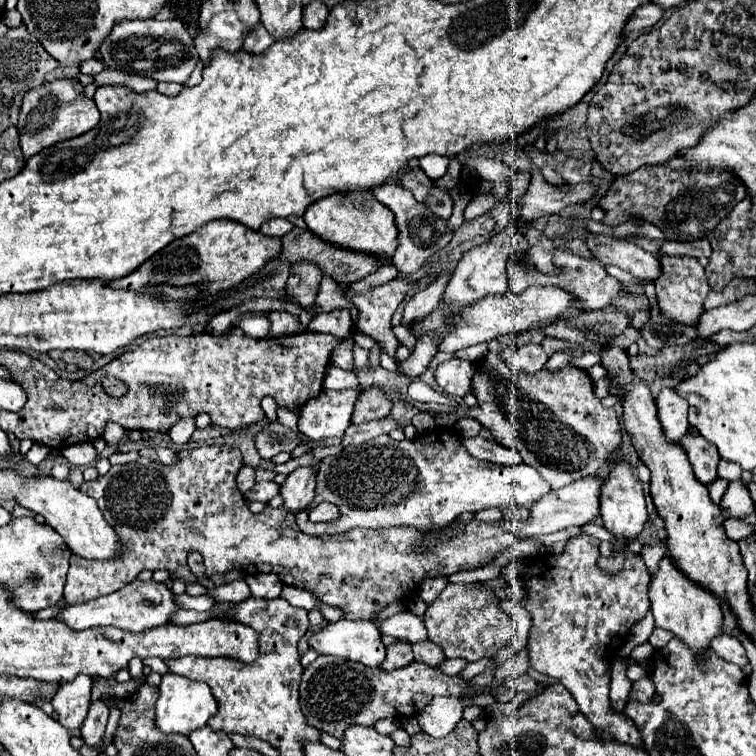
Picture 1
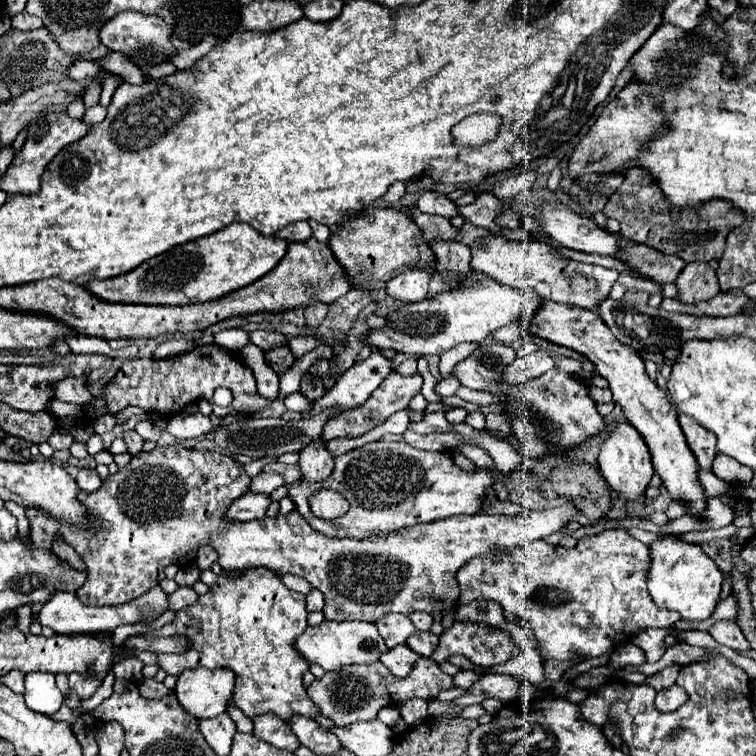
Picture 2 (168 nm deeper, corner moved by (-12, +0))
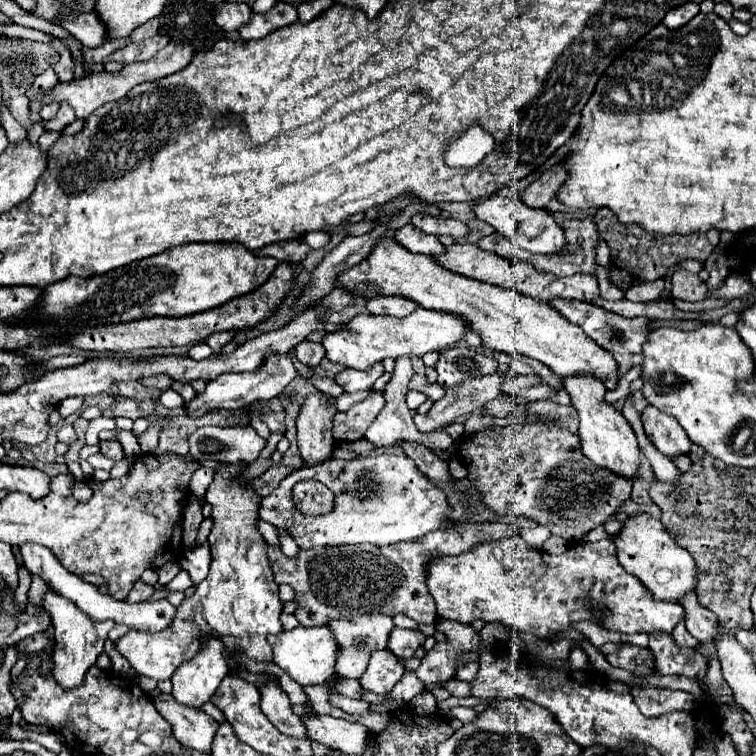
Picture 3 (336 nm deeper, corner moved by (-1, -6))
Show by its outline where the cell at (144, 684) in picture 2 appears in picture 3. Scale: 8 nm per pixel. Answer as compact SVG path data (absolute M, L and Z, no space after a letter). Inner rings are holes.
M161 694L153 700L157 712L171 724L173 736L185 746L209 754L213 734L217 732L217 722L199 708L179 704L173 694Z

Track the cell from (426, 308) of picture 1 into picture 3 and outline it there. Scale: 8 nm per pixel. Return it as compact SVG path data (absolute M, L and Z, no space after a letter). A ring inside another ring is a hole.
M411 224L399 228L393 238L395 238L395 242L399 242L399 244L401 244L403 248L407 248L409 252L415 250L415 252L433 256L433 254L441 254L441 250L443 250L443 244L439 242L437 236L429 236L429 234L421 232L421 230L413 228Z

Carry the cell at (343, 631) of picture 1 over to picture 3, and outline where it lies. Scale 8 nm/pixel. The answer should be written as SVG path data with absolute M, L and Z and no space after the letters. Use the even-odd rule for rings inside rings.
M297 626L289 632L281 634L271 634L267 642L273 648L273 662L285 670L297 684L309 686L309 684L321 684L329 682L333 678L333 668L335 668L335 656L337 656L337 642L333 640L331 632L327 626Z

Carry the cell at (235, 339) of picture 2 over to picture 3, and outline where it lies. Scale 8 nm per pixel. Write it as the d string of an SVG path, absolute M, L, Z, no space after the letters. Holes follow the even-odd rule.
M199 342L199 344L195 344L191 350L189 350L189 356L193 358L193 360L203 360L203 358L207 358L207 356L211 356L213 354L213 350L205 344L205 342Z

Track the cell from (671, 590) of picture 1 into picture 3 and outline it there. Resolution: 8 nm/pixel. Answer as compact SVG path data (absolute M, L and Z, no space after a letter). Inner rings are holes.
M651 514L629 516L623 522L621 532L615 536L619 564L633 576L637 576L645 588L657 598L667 602L679 602L687 592L695 590L695 562L691 554L681 548L665 530L665 526Z

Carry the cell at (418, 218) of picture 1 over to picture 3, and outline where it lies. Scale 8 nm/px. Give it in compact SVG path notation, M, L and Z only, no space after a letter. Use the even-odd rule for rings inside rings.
M385 296L385 298L367 300L367 310L369 310L371 314L389 314L389 316L405 318L405 316L409 316L415 308L417 308L417 304L415 304L413 300L397 298L397 296Z

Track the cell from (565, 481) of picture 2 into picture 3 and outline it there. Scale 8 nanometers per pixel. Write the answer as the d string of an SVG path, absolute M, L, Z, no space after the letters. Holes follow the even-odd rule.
M553 420L485 428L455 440L455 454L467 466L467 478L489 510L531 518L567 542L579 542L631 498L633 482L593 466L581 452L579 436Z

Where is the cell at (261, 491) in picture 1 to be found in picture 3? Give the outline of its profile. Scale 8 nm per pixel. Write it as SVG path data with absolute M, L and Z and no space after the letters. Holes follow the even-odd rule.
M203 544L191 552L185 552L183 558L179 560L181 568L187 570L187 574L191 576L193 584L199 584L201 580L205 580L205 574L209 570L209 544Z

